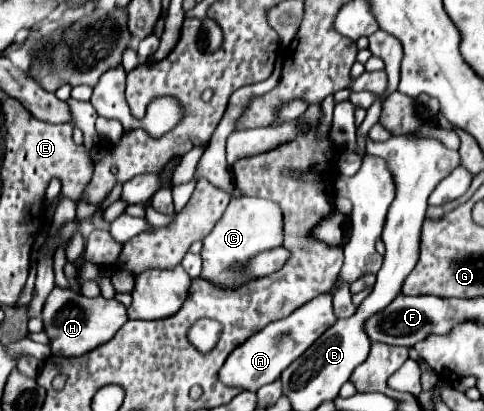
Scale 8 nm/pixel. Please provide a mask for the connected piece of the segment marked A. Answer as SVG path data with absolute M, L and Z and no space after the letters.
M329 293L319 295L295 309L289 317L269 323L263 331L249 337L247 343L239 345L225 361L219 371L219 379L229 387L243 387L247 391L257 391L263 385L275 381L283 369L287 369L299 355L307 351L333 323L337 321L333 313L333 297Z

